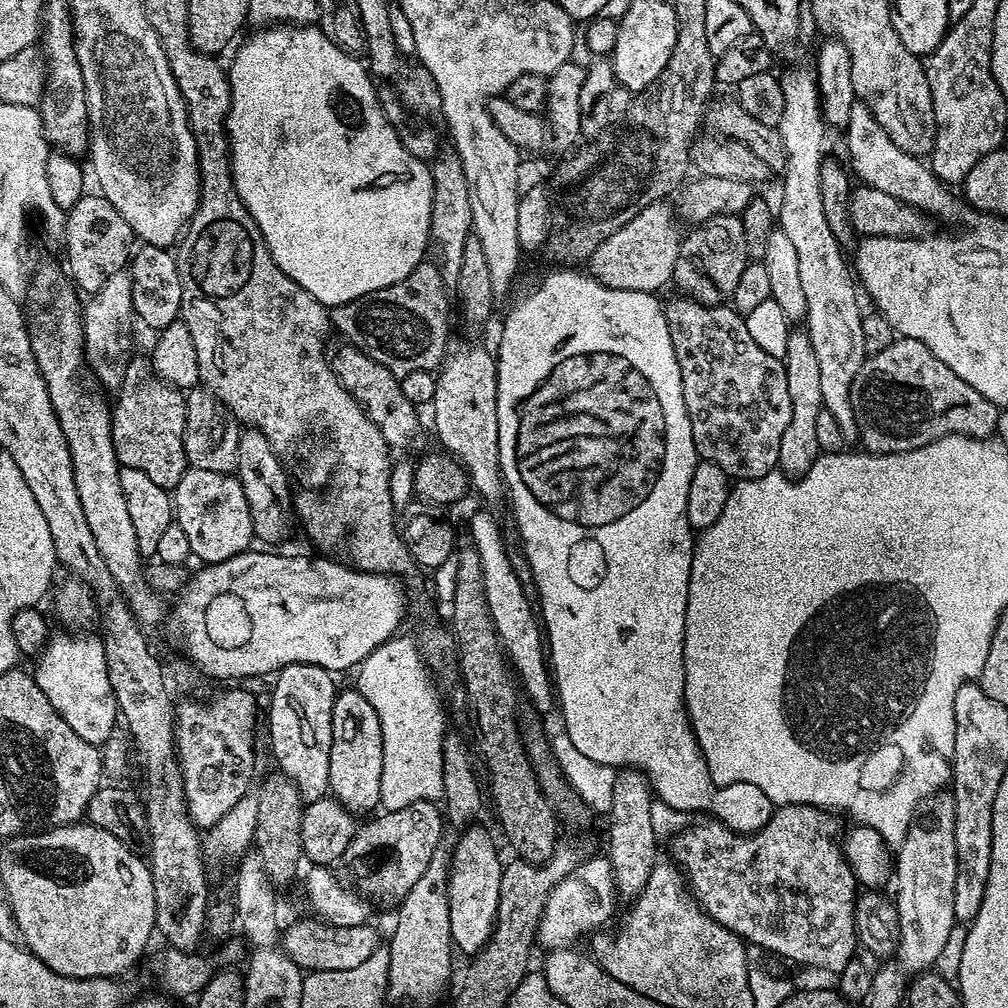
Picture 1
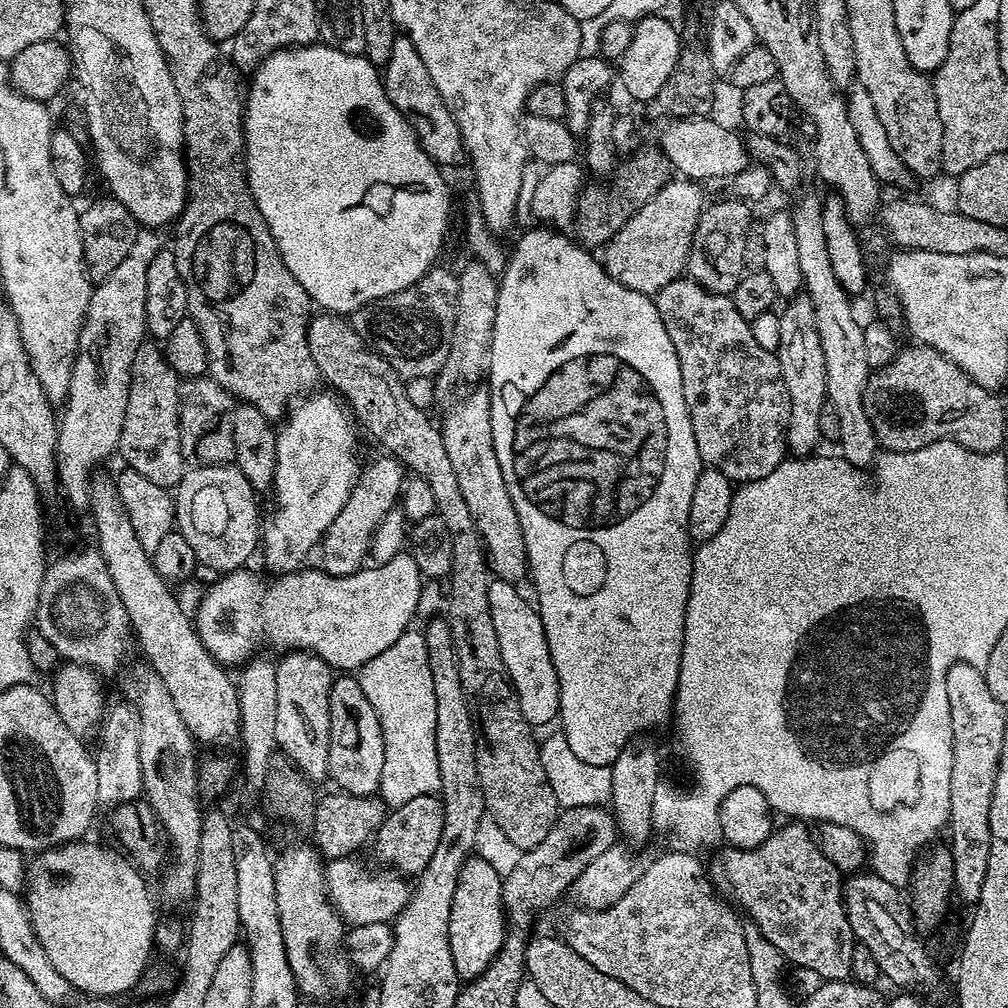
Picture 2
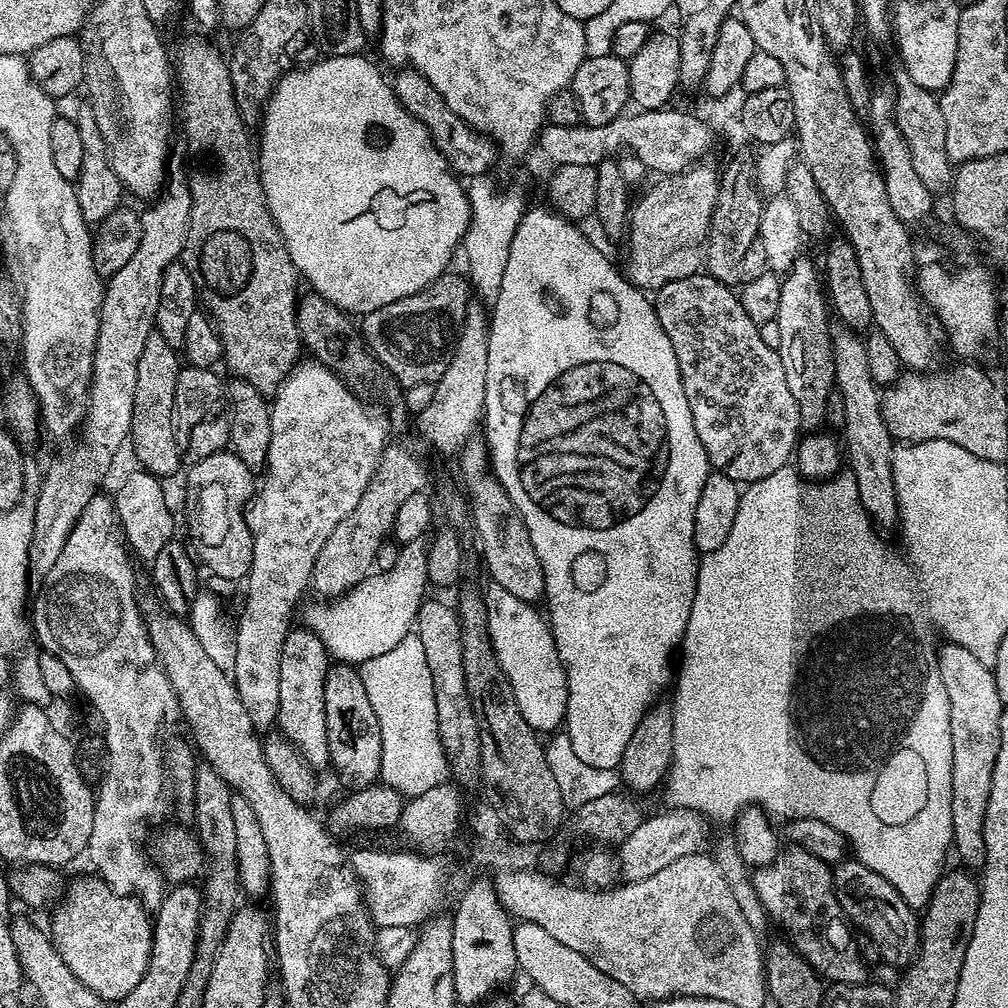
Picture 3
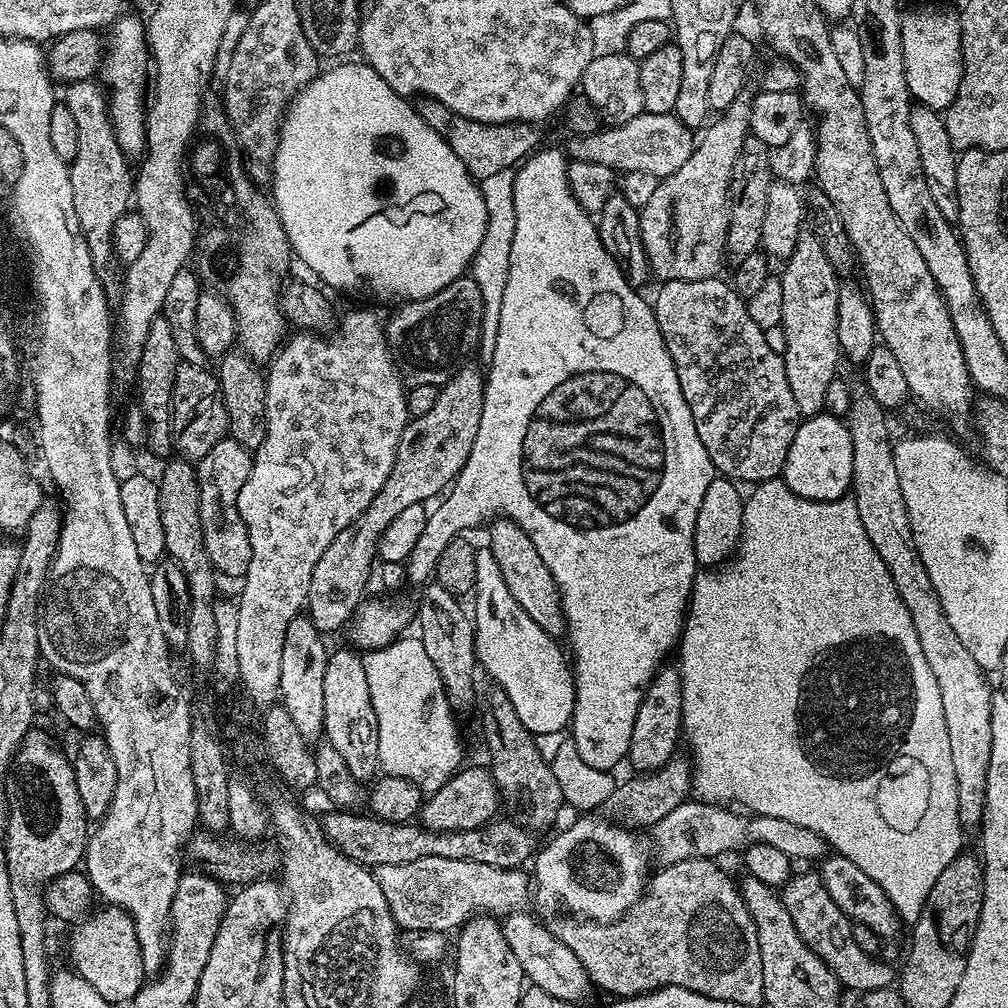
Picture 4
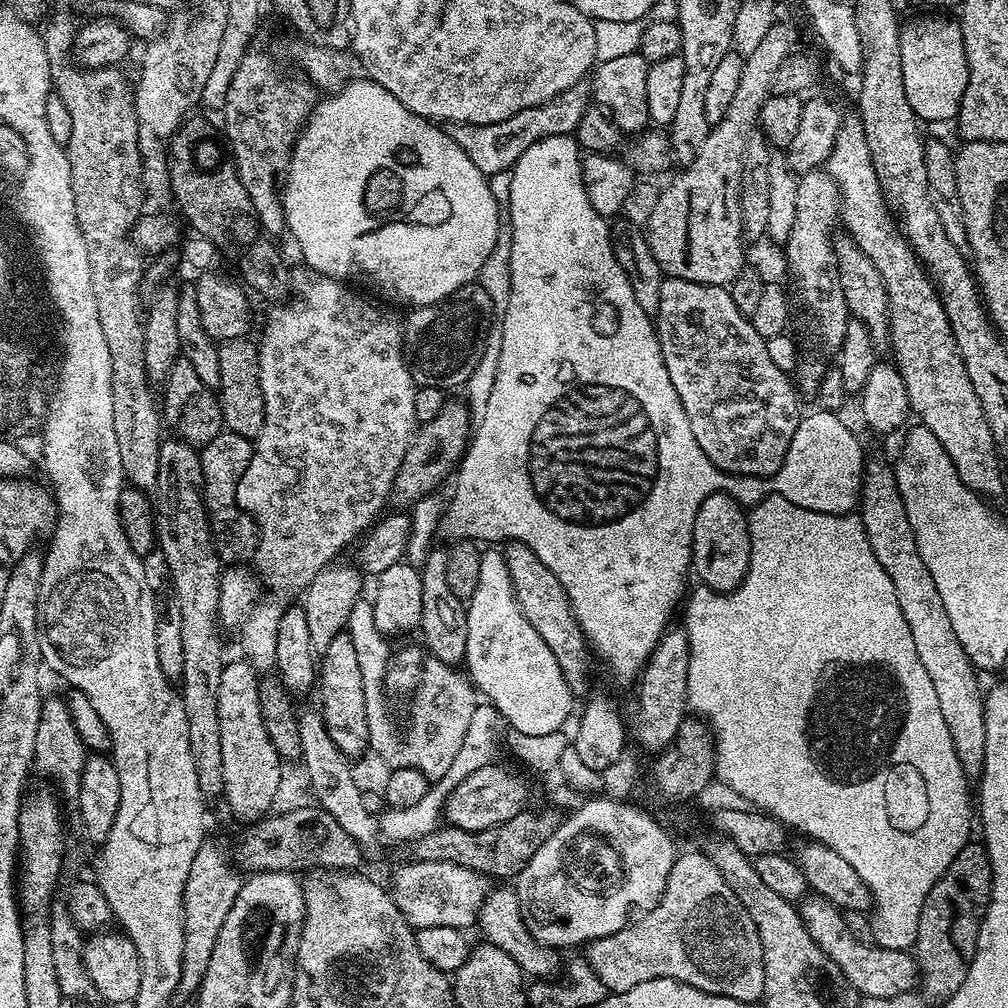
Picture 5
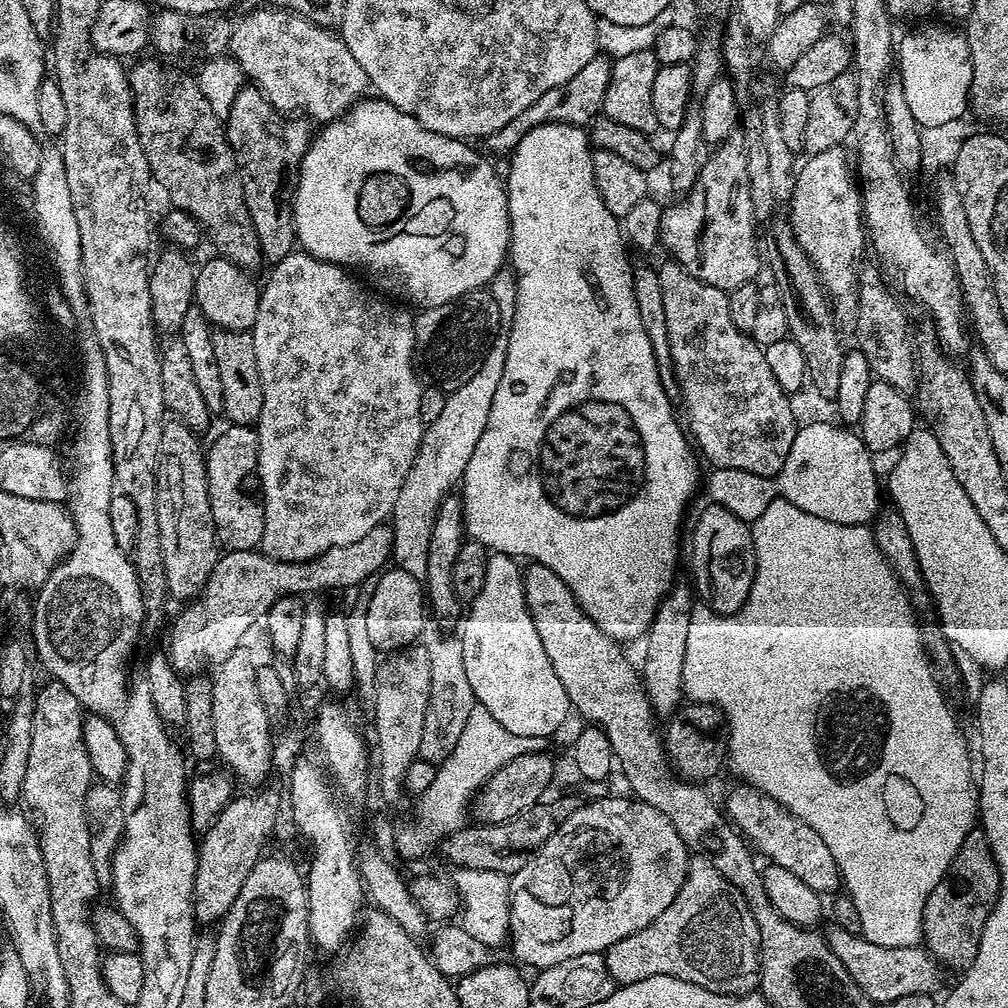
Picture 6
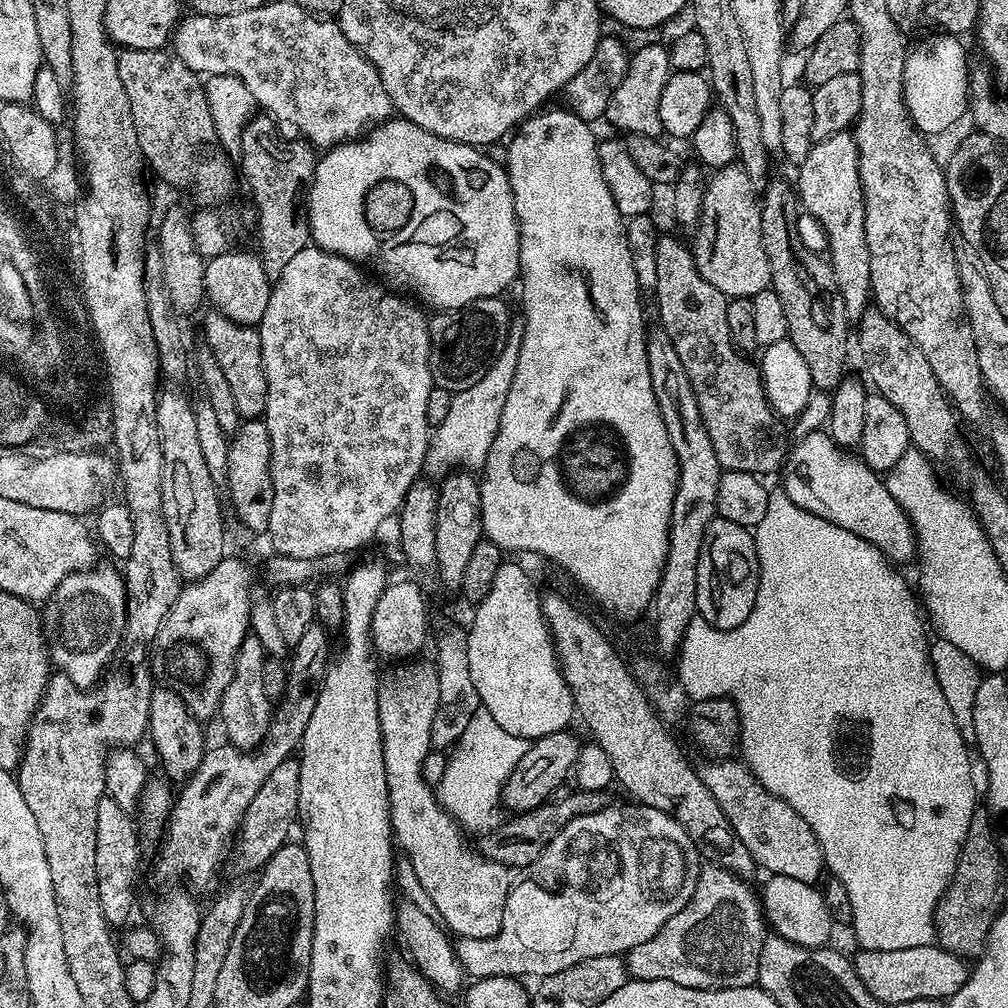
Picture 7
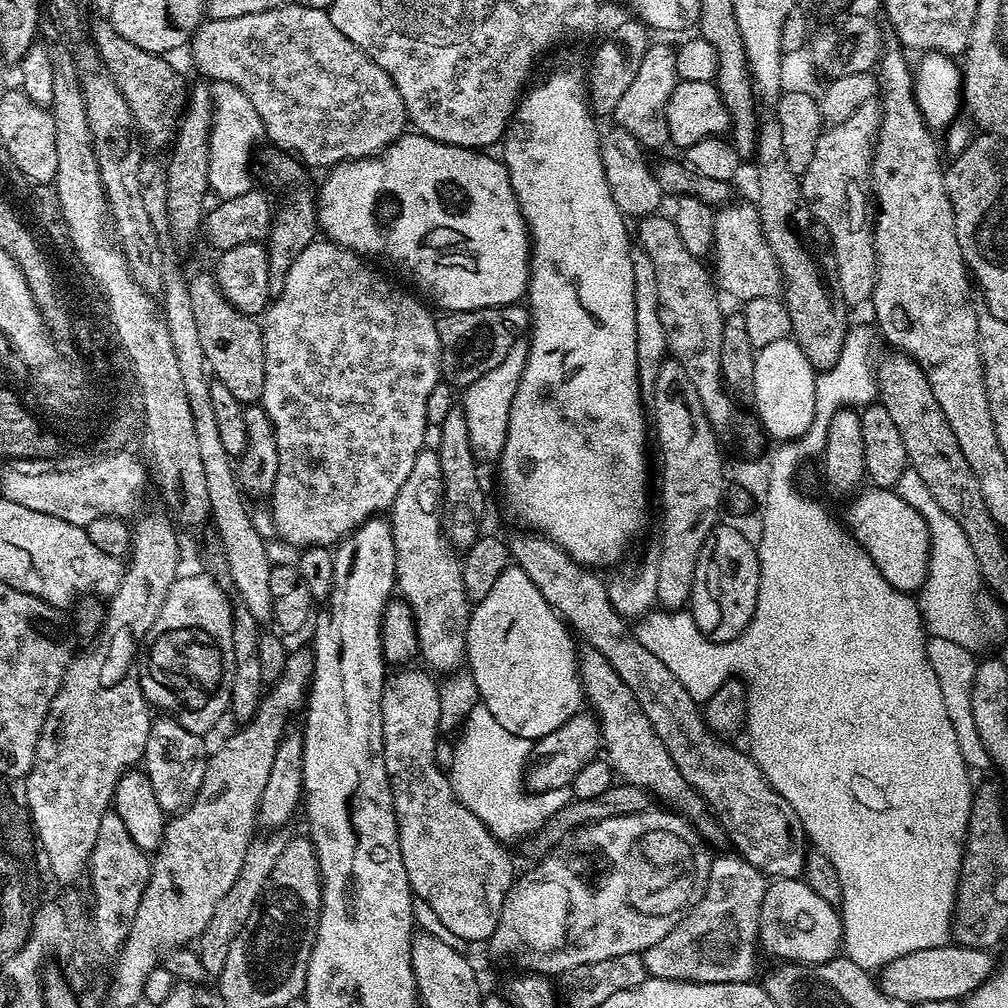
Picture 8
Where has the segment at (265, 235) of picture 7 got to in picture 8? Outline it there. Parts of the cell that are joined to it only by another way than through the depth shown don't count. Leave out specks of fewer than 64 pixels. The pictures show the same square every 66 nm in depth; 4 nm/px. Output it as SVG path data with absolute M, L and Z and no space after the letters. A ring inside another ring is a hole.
M269 147L269 152L259 153L258 168L264 171L268 179L267 187L284 188L284 201L279 201L272 217L272 229L266 241L268 261L270 262L270 297L282 294L286 274L290 274L290 266L294 266L294 258L306 250L318 236L318 208L314 203L314 188L308 185L309 169L301 164L289 152L282 152L279 148Z

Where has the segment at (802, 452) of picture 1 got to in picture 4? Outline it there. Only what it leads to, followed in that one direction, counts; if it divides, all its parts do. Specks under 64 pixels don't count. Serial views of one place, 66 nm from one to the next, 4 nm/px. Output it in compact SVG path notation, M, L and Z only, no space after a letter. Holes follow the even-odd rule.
M810 230L798 238L794 250L783 261L784 273L779 273L782 282L782 322L780 327L786 334L786 350L782 353L786 366L786 382L790 382L790 391L794 393L794 402L798 402L801 417L819 416L824 412L826 390L830 382L837 379L836 367L842 364L842 353L838 342L838 294L841 277L830 266L818 238Z

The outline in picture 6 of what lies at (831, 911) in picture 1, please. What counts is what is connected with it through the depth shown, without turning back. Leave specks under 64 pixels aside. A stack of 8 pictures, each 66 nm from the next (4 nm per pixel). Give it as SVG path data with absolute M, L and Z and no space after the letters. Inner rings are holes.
M835 926L829 927L826 939L834 958L846 966L846 974L858 982L862 994L871 1000L873 1005L886 1006L906 994L932 994L940 984L941 965L937 964L931 952L923 946L907 948L906 946L874 946L874 942L865 936L852 936L846 930Z

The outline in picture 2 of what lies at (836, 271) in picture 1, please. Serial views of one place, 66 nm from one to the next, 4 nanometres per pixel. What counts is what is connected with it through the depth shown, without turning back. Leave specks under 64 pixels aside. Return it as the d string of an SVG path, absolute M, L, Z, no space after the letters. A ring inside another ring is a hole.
M818 195L804 196L796 204L796 209L791 209L790 215L794 222L794 235L798 245L798 262L802 269L804 279L803 289L806 295L814 302L814 316L818 318L818 336L822 338L822 354L826 354L826 390L828 391L826 400L838 410L838 422L840 422L840 439L838 441L839 455L845 460L855 465L856 468L865 470L871 469L878 460L878 445L874 426L866 418L866 406L864 405L864 387L870 375L870 369L866 362L866 349L862 334L864 324L856 321L856 312L852 309L853 297L848 295L846 290L842 290L842 282L838 282L834 269L830 266L830 253L826 250L826 233L822 230L822 210L820 209L822 200Z

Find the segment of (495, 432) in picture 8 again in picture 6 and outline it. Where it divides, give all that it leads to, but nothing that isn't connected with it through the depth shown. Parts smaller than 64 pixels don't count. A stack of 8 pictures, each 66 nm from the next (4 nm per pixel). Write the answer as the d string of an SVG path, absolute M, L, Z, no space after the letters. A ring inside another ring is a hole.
M501 330L492 339L482 366L478 366L478 374L474 374L466 386L451 389L447 393L442 414L436 422L430 422L425 427L420 449L410 466L410 474L406 474L398 502L394 502L390 520L392 560L397 569L406 575L413 575L418 581L423 582L426 578L430 530L434 526L438 510L444 499L455 489L452 487L455 484L457 487L463 481L466 466L470 466L470 458L478 446L478 438L482 438L482 430L486 430L490 406L494 406L494 396L506 370L507 350L508 333Z

